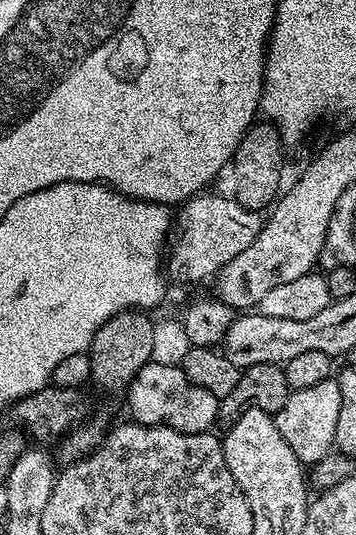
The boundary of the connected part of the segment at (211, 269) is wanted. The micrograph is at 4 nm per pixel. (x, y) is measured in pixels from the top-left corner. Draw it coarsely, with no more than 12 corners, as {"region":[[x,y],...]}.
{"region":[[198,194],[166,257],[178,281],[213,278],[256,239],[259,210]]}

